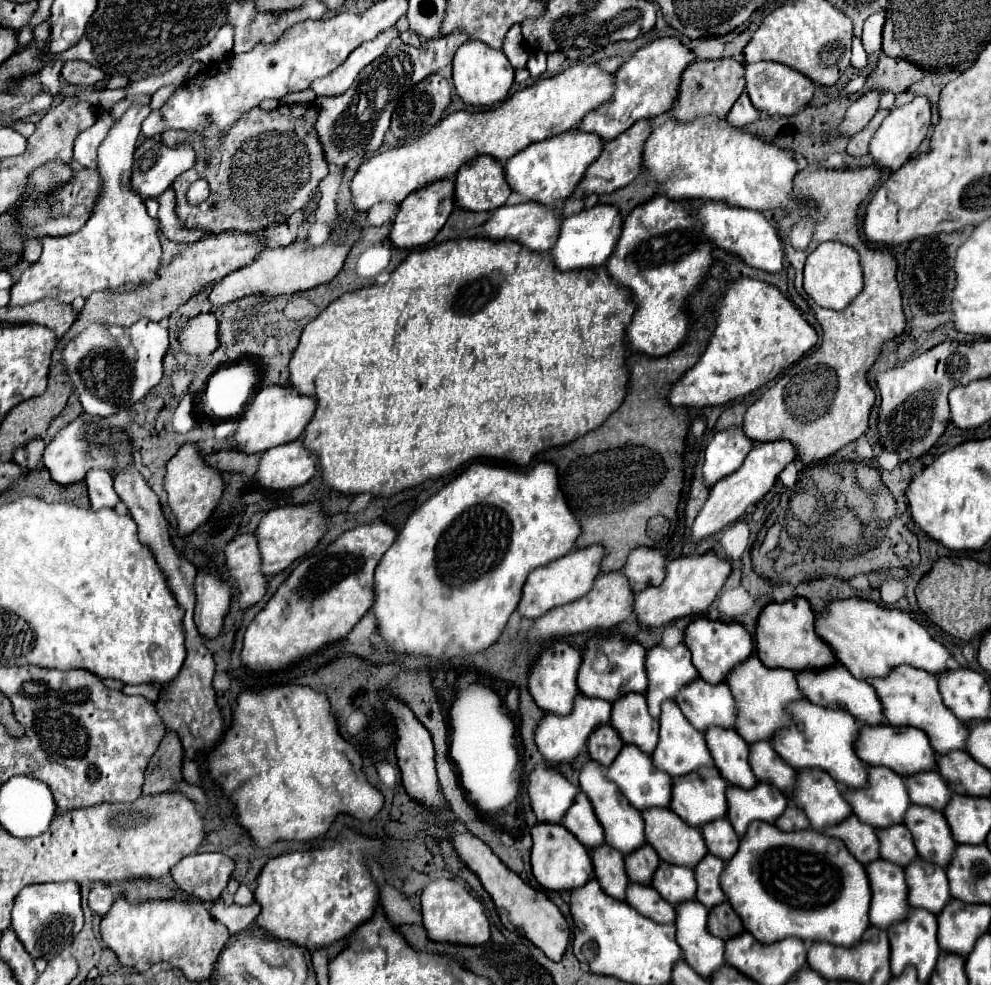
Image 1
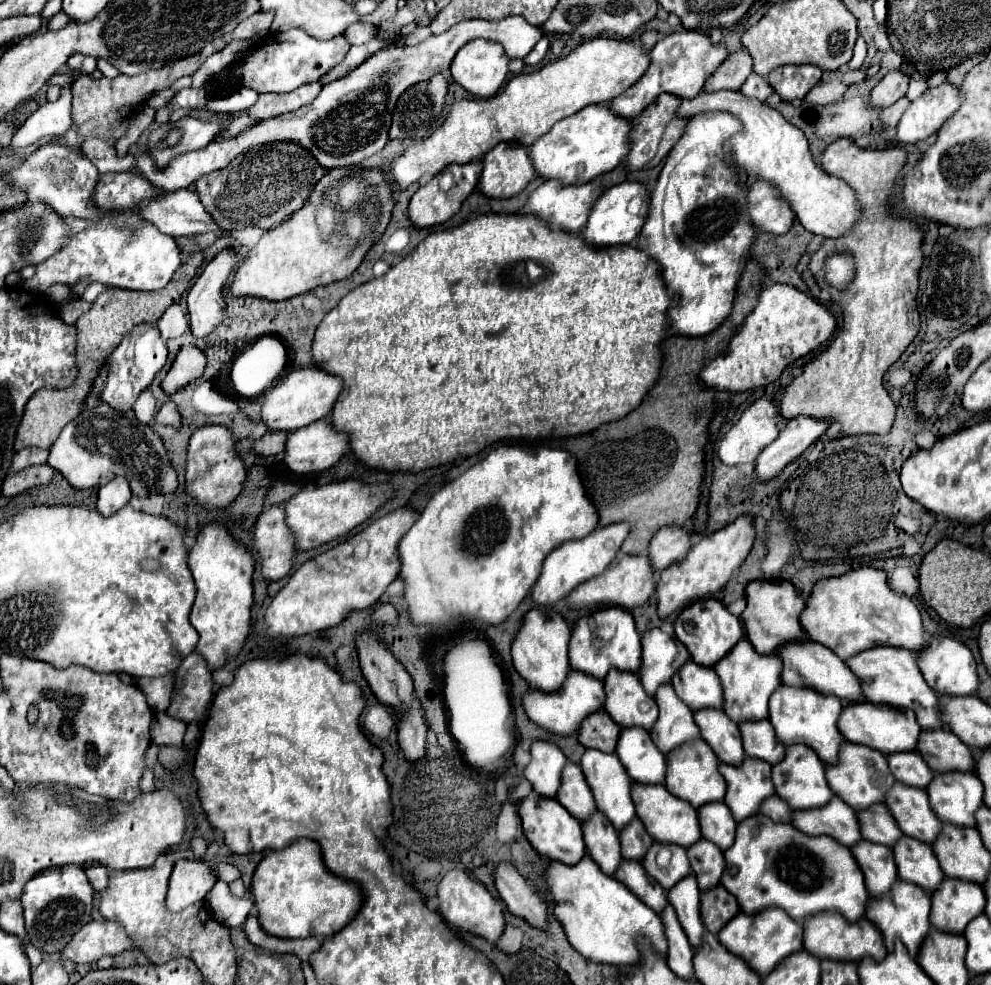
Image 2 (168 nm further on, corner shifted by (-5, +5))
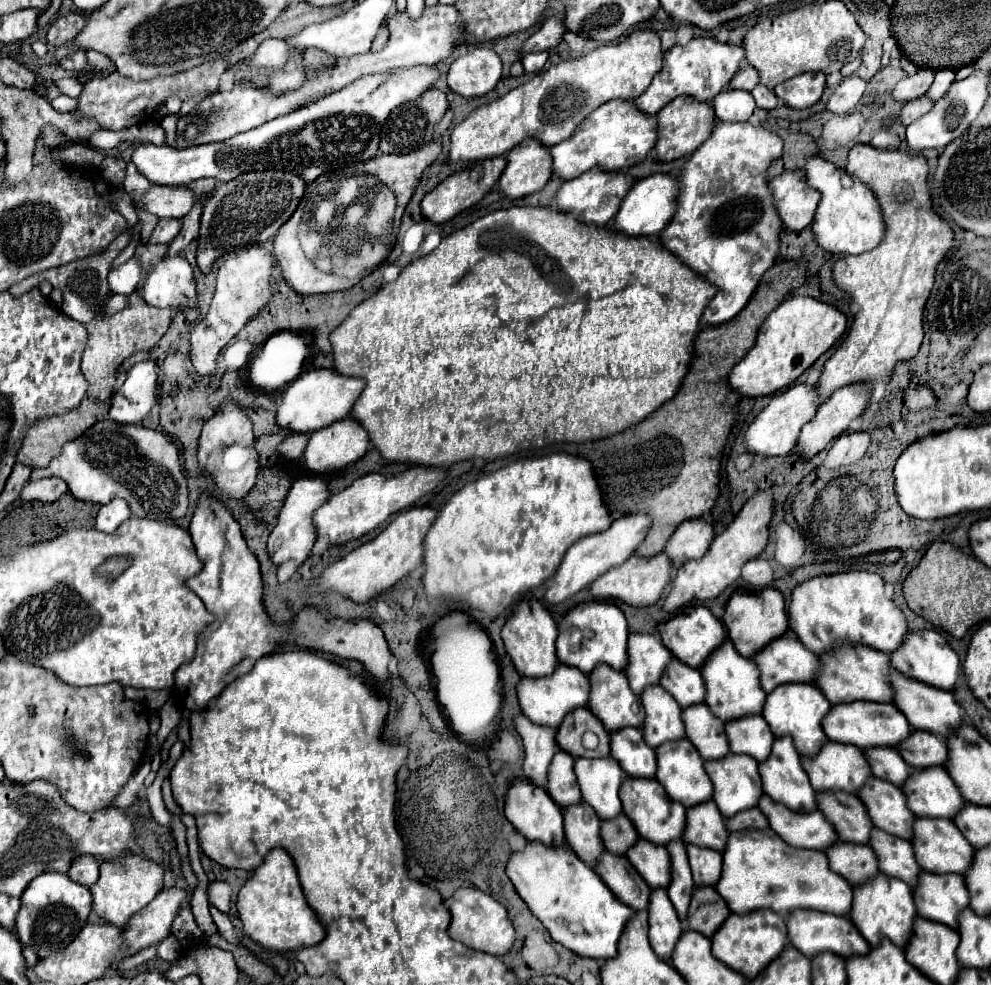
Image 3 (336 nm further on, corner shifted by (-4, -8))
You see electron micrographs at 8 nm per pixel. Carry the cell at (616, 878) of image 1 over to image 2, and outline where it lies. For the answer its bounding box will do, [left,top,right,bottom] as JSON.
[581,811,621,875]

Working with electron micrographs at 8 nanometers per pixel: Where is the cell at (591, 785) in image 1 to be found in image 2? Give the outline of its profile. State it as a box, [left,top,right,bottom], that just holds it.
[581,749,635,831]

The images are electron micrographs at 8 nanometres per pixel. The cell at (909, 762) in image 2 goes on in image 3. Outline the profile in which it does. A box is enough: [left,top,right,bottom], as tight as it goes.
[866,748,912,788]

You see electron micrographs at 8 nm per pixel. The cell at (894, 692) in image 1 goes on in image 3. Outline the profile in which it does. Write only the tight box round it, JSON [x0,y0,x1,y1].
[818,648,896,706]

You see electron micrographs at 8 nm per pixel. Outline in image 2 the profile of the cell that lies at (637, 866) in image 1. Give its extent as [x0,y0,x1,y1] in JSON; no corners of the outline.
[619,817,653,861]

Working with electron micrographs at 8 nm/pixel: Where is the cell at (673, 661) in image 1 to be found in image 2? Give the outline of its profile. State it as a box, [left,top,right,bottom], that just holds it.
[639,627,689,697]

